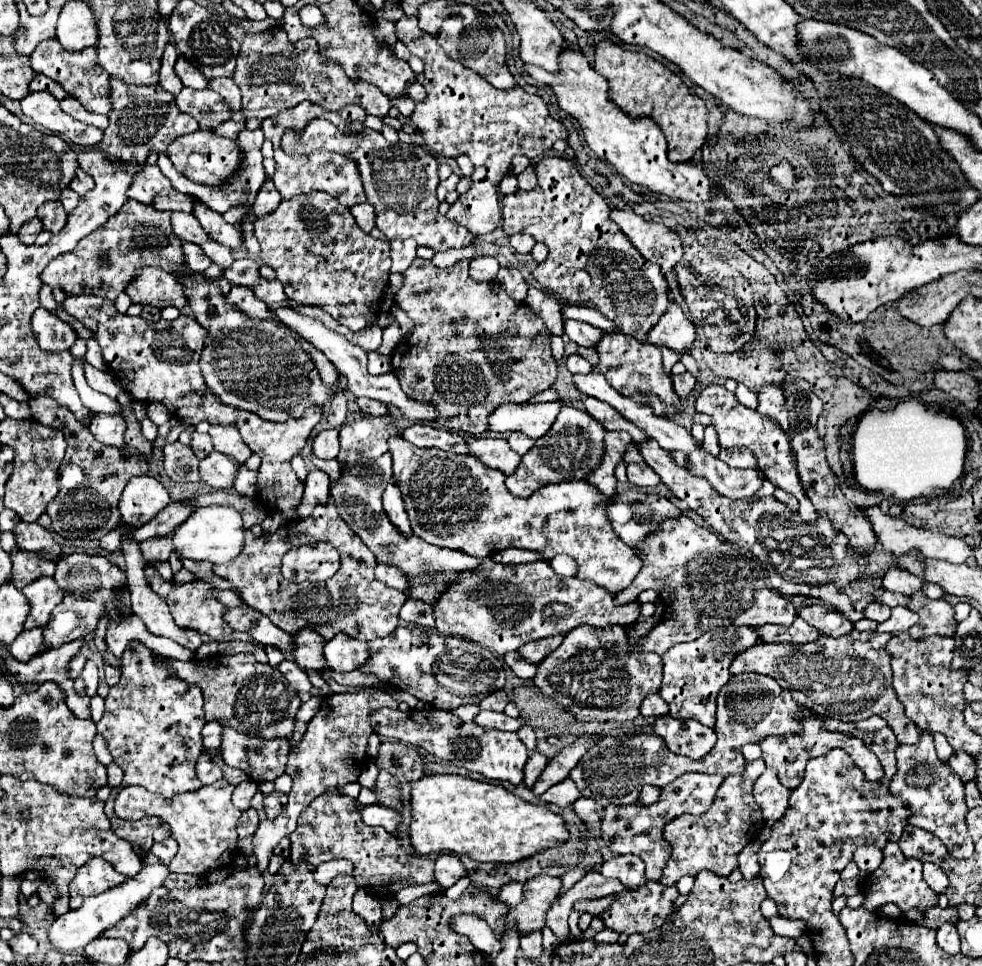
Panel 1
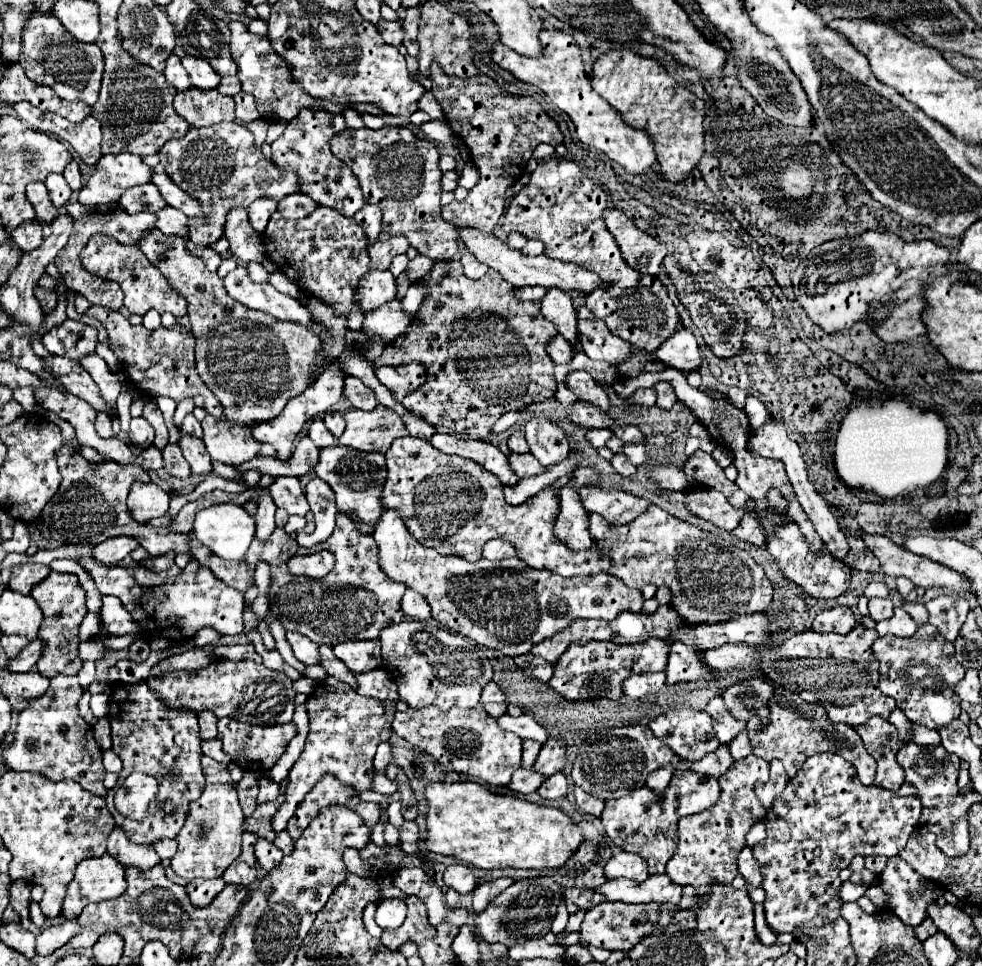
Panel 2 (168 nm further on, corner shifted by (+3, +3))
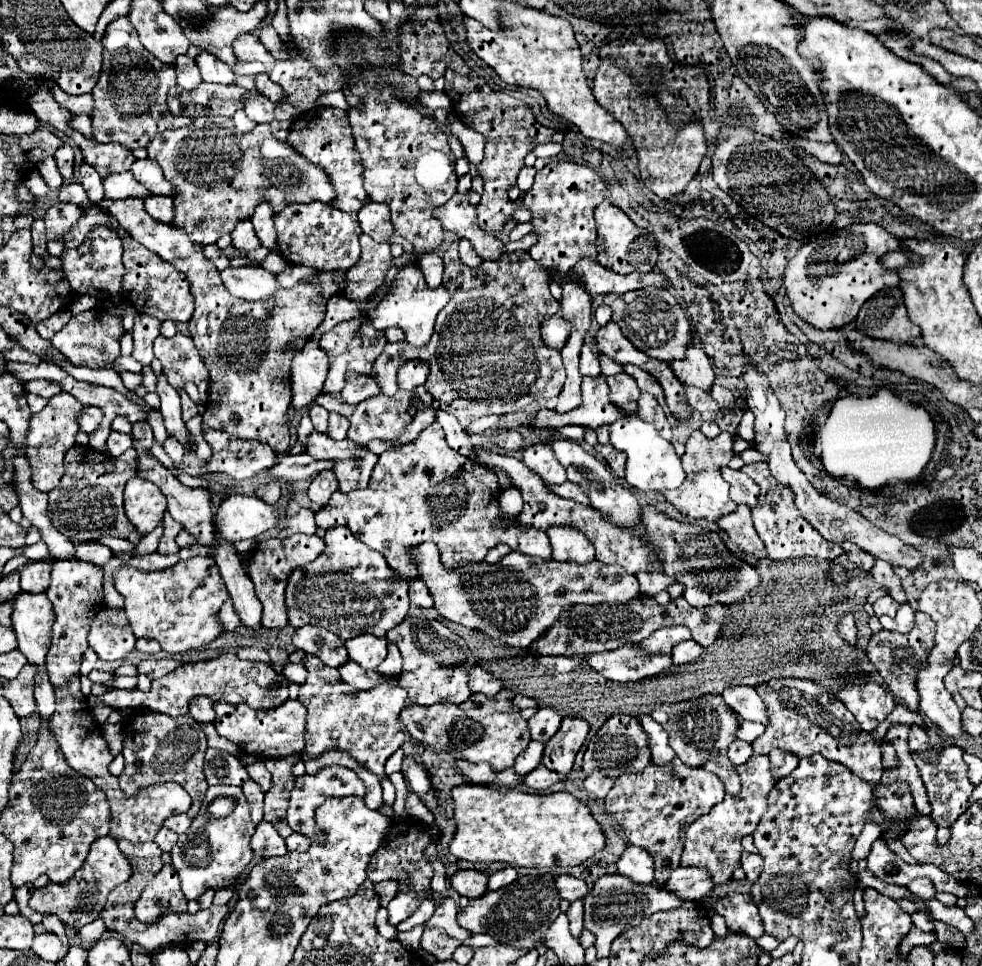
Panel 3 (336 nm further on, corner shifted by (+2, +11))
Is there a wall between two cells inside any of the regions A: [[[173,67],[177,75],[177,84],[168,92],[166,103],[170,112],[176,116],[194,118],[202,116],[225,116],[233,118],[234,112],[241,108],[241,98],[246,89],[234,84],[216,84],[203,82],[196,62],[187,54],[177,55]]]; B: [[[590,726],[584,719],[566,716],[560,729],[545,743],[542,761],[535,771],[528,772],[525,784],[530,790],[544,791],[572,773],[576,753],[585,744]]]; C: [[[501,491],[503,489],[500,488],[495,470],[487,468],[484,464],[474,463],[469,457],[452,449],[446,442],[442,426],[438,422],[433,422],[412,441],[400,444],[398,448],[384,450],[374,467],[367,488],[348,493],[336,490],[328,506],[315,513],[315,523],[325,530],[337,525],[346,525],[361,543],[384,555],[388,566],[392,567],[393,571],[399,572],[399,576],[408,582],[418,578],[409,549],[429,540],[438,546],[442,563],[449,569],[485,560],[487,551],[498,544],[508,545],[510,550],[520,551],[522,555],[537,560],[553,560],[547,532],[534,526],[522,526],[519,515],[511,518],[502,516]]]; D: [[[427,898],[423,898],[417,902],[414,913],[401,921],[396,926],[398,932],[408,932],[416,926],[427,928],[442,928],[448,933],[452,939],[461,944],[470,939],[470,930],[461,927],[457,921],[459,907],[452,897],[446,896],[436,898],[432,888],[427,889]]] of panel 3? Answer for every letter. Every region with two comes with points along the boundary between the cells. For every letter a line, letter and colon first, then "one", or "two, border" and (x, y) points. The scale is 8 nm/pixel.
A: two, border (203, 82), (190, 89), (176, 84)
B: two, border (541, 764), (551, 770), (556, 770), (564, 778)
C: one
D: two, border (426, 898), (433, 903), (434, 909), (433, 913), (421, 926)

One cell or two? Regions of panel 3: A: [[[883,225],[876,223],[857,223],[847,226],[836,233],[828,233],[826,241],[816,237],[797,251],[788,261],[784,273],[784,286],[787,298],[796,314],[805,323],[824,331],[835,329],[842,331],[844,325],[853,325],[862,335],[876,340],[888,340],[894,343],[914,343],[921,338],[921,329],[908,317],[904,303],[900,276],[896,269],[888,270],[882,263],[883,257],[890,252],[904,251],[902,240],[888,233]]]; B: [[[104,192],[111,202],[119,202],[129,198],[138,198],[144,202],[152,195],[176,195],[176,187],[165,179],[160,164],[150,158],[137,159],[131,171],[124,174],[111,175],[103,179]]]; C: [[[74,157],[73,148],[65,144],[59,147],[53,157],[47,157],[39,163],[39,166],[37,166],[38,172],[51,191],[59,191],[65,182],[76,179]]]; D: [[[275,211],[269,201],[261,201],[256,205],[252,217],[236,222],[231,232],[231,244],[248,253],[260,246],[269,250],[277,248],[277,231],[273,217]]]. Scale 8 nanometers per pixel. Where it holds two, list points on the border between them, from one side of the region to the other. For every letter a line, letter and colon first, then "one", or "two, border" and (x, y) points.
A: two, border (899, 286), (894, 285), (876, 291), (861, 306), (853, 325)
B: two, border (131, 171), (135, 178), (151, 193)
C: two, border (53, 155), (57, 170), (65, 181)
D: two, border (250, 218), (255, 235), (262, 245)

